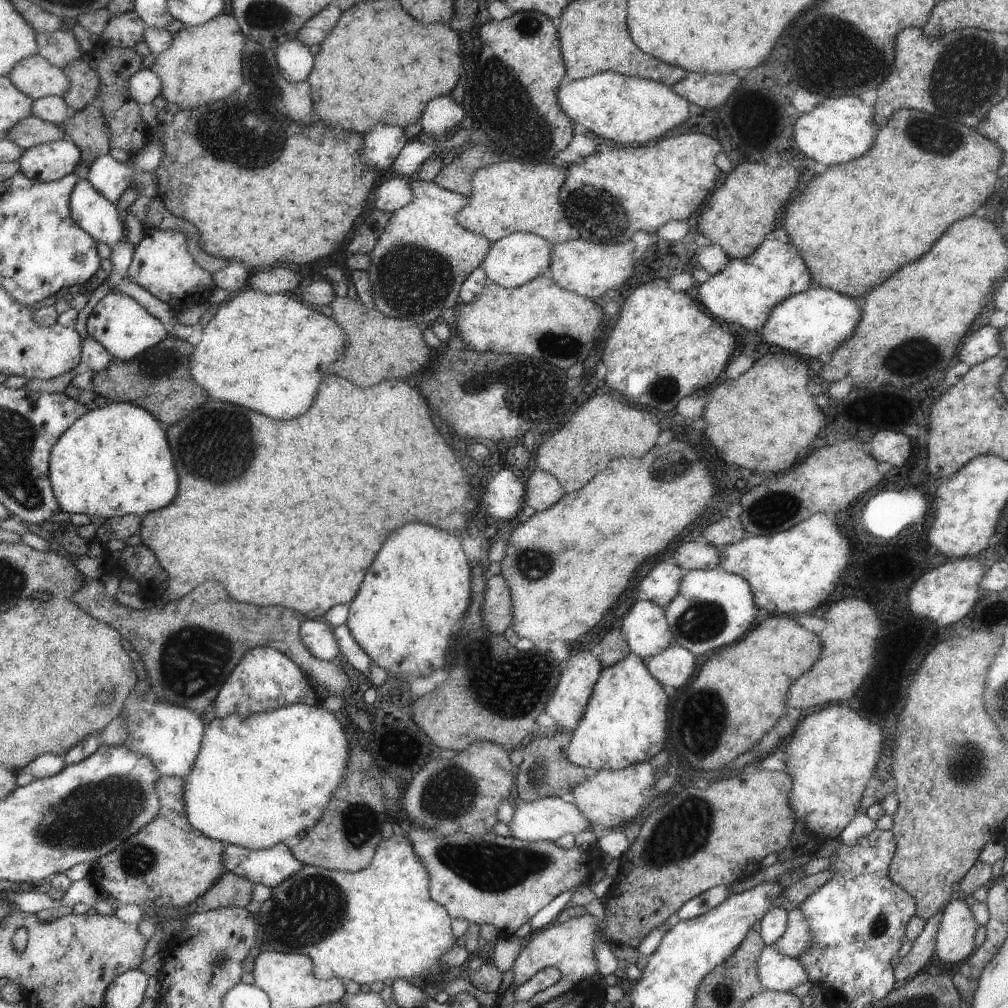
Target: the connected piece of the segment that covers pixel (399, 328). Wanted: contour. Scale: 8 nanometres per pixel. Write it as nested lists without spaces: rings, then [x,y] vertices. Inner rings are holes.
[[[335,295],[330,305],[333,308],[332,318],[344,329],[348,338],[346,340],[348,348],[345,348],[344,356],[340,356],[340,360],[336,360],[336,364],[332,364],[332,368],[330,368],[332,374],[342,376],[346,380],[352,380],[352,384],[372,386],[372,384],[378,384],[380,380],[386,380],[386,378],[406,380],[408,376],[418,372],[428,362],[430,350],[426,348],[426,342],[422,338],[422,330],[418,326],[414,326],[412,321],[387,317],[374,306],[368,308],[363,301],[353,300],[350,297]]]

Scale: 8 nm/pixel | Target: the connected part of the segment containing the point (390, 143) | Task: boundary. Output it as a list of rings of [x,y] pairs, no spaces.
[[[378,123],[363,135],[363,160],[372,168],[389,173],[407,142],[403,128]]]

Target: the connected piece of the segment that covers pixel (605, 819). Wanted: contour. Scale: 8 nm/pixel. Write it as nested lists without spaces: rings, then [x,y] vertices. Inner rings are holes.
[[[644,761],[634,763],[630,767],[623,769],[607,771],[599,770],[596,776],[588,777],[584,782],[572,790],[574,793],[574,802],[576,806],[591,820],[592,826],[604,826],[606,828],[616,828],[623,823],[632,823],[638,818],[640,810],[646,810],[646,806],[650,806],[650,800],[654,798],[654,782],[658,781],[654,778],[654,768],[650,766],[650,762]]]

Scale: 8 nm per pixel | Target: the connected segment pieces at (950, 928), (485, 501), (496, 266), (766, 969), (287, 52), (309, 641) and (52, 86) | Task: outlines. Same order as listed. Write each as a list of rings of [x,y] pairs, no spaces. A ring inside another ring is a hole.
[[[966,900],[952,901],[952,904],[948,904],[937,930],[935,960],[956,964],[968,958],[976,949],[974,936],[978,927]]]
[[[504,468],[504,470],[498,471],[492,481],[484,488],[484,496],[482,496],[481,501],[482,507],[486,510],[490,520],[508,520],[508,522],[515,524],[512,518],[516,518],[516,514],[520,512],[522,502],[525,502],[524,494],[526,492],[524,492],[522,480],[512,470]]]
[[[517,232],[491,243],[491,250],[481,264],[489,282],[496,283],[504,288],[522,287],[523,284],[544,275],[551,267],[552,251],[554,245],[544,237],[534,233]]]
[[[772,945],[763,948],[758,960],[758,971],[766,991],[791,991],[806,983],[810,975],[803,961],[785,955]]]
[[[297,38],[280,44],[275,50],[279,71],[292,83],[306,81],[312,70],[312,52]]]
[[[306,619],[299,628],[303,643],[311,653],[320,660],[332,661],[338,656],[338,644],[334,636],[333,626],[320,619]]]
[[[40,54],[18,63],[8,77],[34,100],[52,95],[64,97],[73,85],[62,67],[52,64]]]

